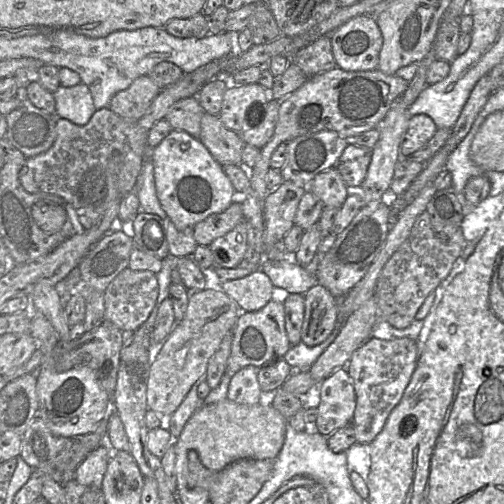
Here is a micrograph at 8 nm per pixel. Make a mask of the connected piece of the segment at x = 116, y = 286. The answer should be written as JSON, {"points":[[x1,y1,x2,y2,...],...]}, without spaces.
{"points":[[123,269,104,291,104,318,123,333,133,333,148,319,159,294,157,274,149,270]]}

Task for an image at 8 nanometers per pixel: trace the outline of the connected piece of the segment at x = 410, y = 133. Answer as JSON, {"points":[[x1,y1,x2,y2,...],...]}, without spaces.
{"points":[[425,114,411,116,399,146,400,157,407,158,423,148,436,131,437,126,429,116]]}

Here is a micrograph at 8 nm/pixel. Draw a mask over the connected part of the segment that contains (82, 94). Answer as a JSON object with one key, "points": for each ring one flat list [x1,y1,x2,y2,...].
{"points":[[79,83,72,87,60,86,54,93,55,117,83,126,89,122,96,108,89,88]]}

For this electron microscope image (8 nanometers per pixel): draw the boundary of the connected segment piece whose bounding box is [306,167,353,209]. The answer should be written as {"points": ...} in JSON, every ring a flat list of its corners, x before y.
{"points":[[336,167,329,168,317,174,306,187,307,192,313,193,324,204,324,207,340,209,347,195,353,191,345,185]]}

